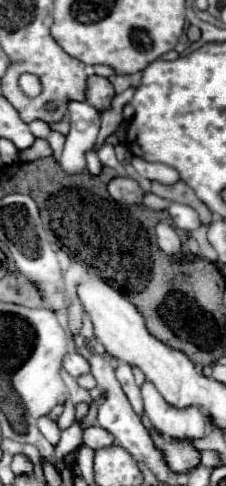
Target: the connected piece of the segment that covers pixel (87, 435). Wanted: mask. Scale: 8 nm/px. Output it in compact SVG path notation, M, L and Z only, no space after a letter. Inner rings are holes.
M99 426L83 430L83 444L93 450L97 450L97 446L109 446L109 442L113 442L113 436L105 434L105 430L101 430Z

